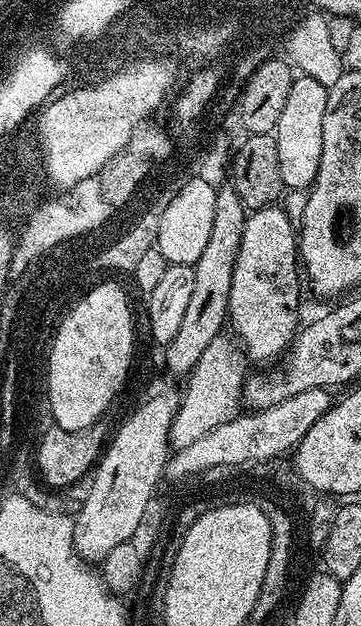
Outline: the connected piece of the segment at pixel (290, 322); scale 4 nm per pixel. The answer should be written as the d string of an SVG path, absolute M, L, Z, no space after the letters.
M278 204L265 206L247 217L240 252L236 256L236 268L232 272L228 322L231 327L234 325L233 333L240 339L240 345L251 363L270 364L281 359L300 329L299 235L296 233L295 219L280 207Z

